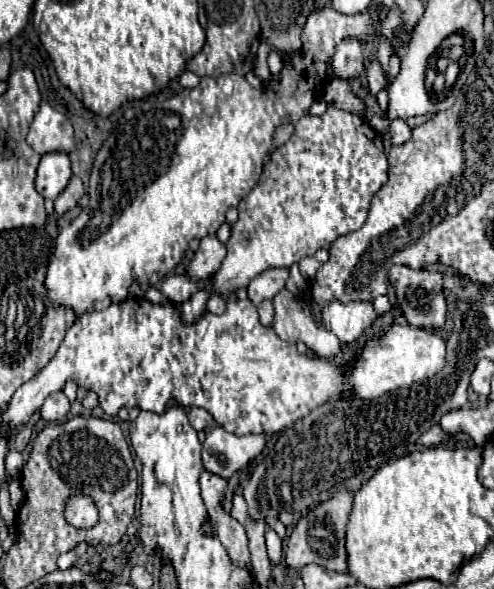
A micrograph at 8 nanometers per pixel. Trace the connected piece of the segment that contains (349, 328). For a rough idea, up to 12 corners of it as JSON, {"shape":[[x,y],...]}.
{"shape":[[332,300],[322,318],[340,342],[356,342],[378,318],[370,302]]}

